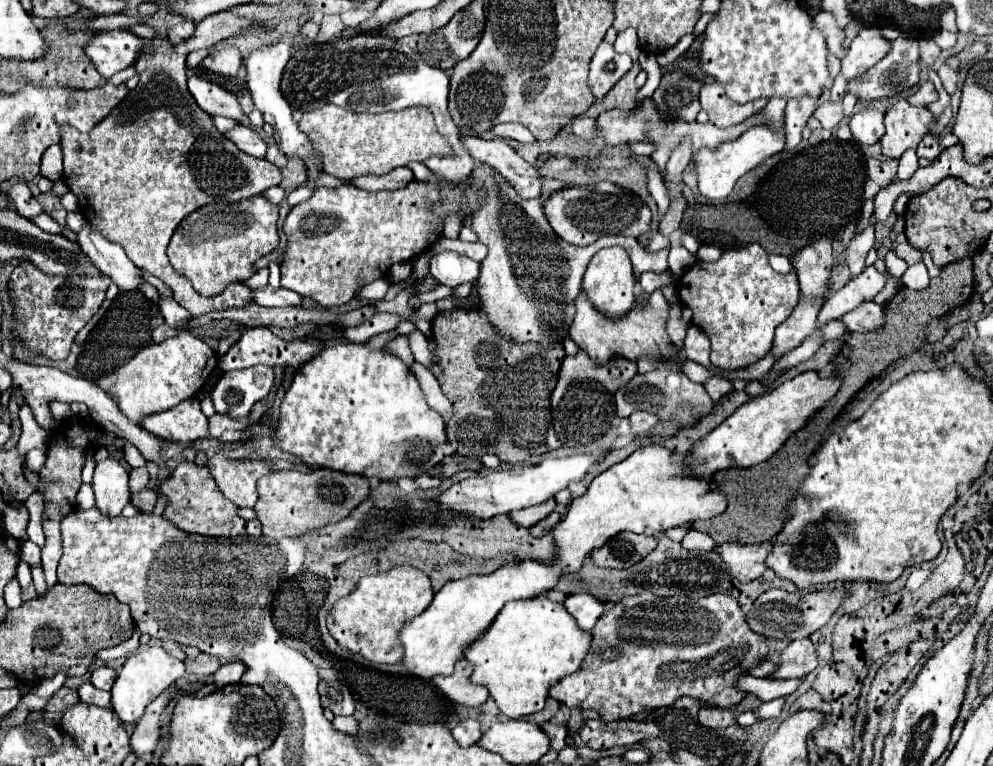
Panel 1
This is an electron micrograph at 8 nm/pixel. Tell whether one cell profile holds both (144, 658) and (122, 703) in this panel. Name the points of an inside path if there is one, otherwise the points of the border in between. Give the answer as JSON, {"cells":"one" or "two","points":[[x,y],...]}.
{"cells":"one","points":[[137,679]]}

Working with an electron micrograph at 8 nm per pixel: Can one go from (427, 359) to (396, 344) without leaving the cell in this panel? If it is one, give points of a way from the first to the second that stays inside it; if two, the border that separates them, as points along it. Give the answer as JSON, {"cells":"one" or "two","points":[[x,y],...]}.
{"cells":"two","points":[[408,335],[409,345],[411,351],[413,352],[414,358],[416,359],[416,362]]}

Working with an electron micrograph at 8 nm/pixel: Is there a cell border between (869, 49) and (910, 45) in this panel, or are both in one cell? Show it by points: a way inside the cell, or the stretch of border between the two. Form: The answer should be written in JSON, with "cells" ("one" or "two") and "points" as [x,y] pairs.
{"cells":"two","points":[[848,82],[861,78],[865,71],[868,71],[875,63],[884,59],[890,49],[889,41]]}

